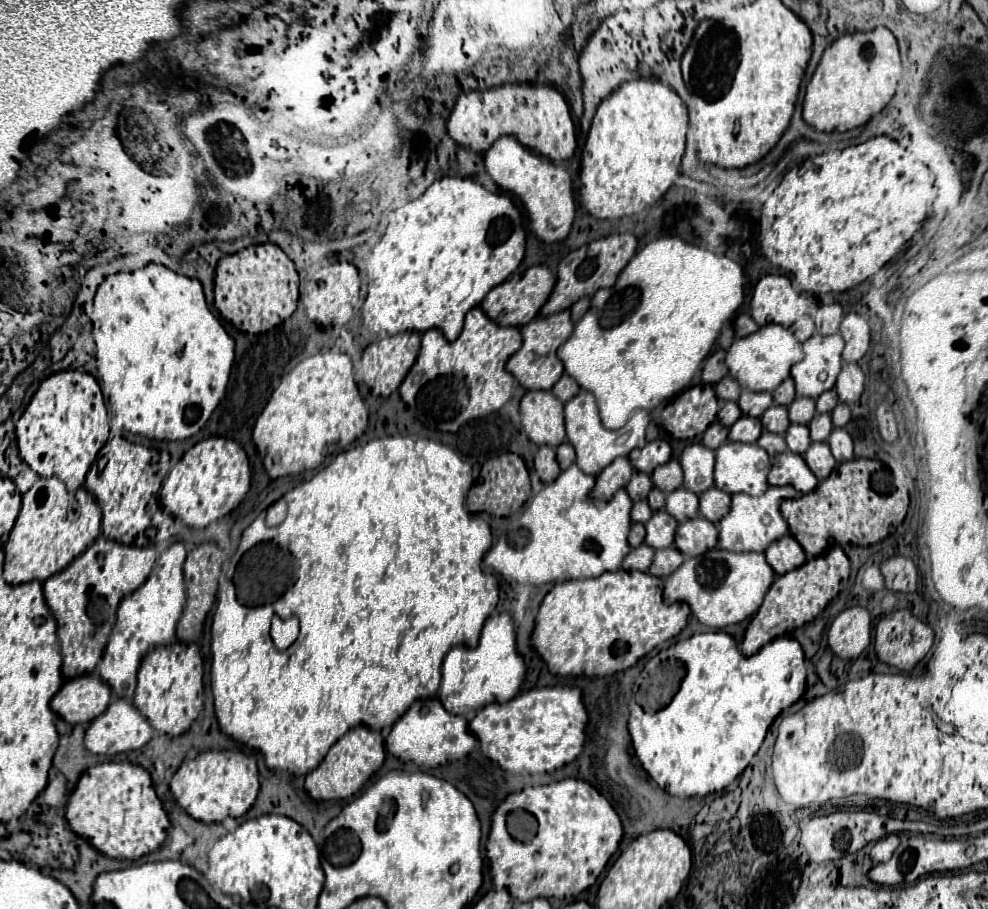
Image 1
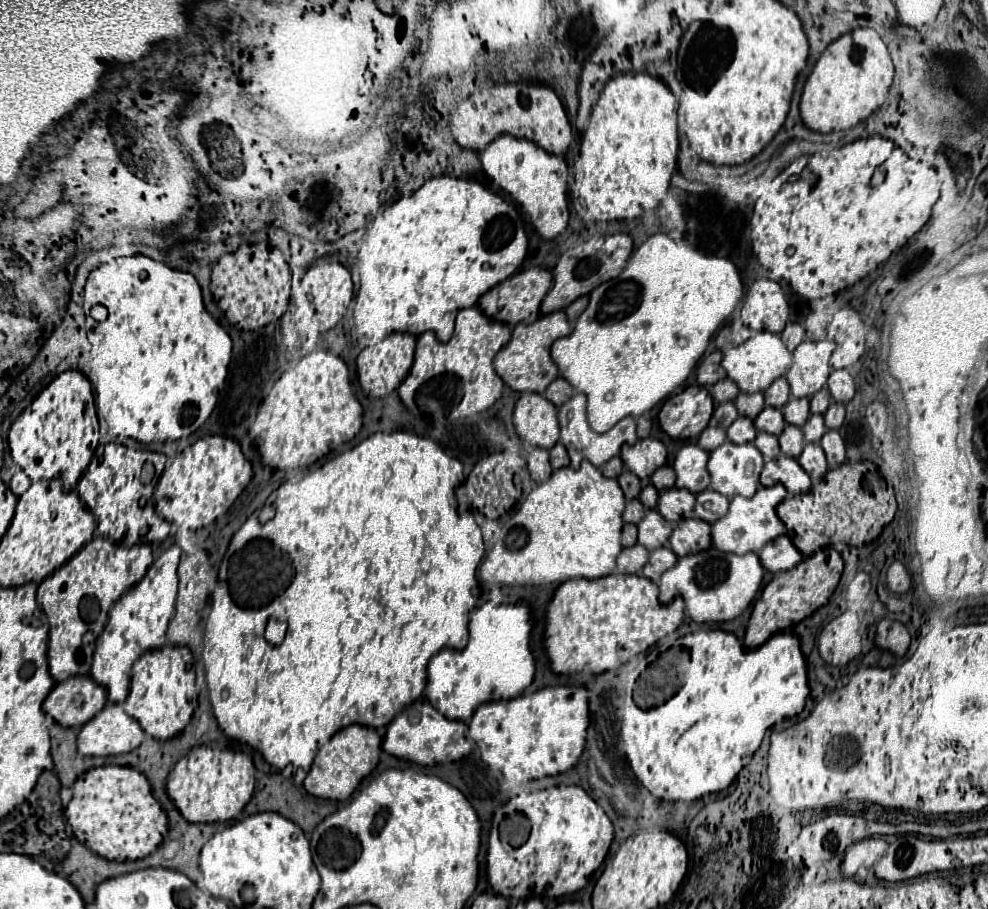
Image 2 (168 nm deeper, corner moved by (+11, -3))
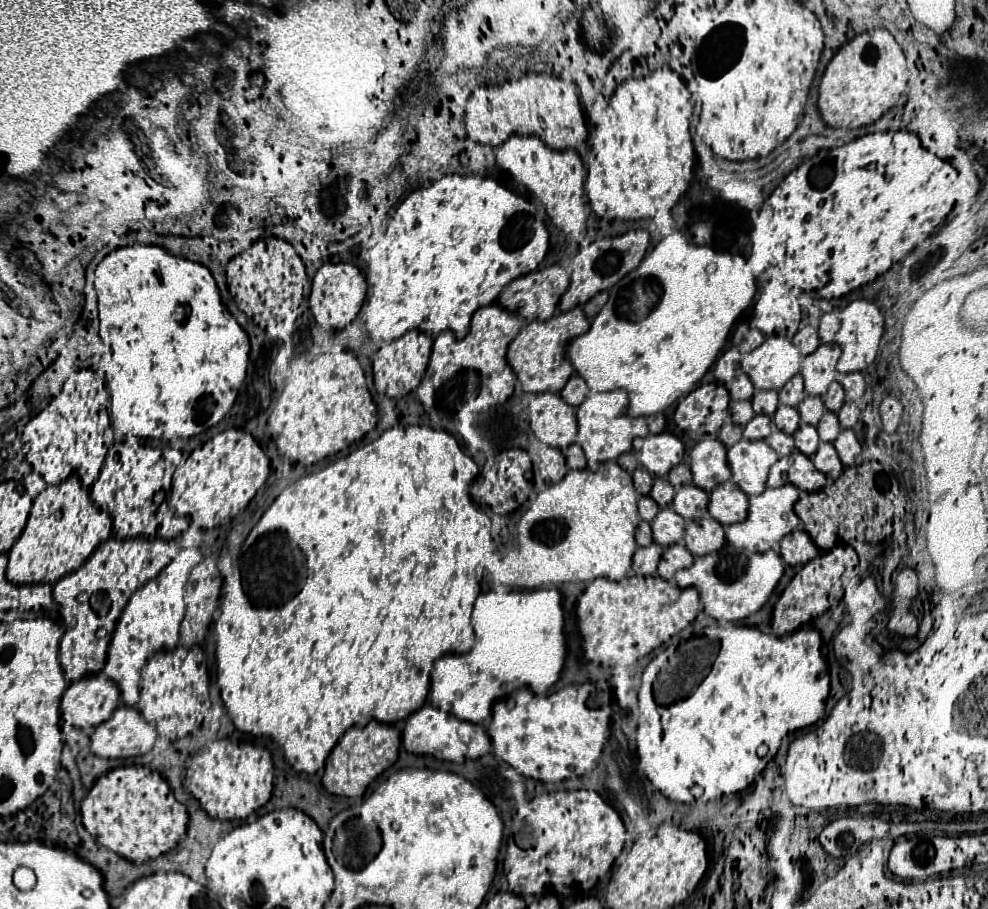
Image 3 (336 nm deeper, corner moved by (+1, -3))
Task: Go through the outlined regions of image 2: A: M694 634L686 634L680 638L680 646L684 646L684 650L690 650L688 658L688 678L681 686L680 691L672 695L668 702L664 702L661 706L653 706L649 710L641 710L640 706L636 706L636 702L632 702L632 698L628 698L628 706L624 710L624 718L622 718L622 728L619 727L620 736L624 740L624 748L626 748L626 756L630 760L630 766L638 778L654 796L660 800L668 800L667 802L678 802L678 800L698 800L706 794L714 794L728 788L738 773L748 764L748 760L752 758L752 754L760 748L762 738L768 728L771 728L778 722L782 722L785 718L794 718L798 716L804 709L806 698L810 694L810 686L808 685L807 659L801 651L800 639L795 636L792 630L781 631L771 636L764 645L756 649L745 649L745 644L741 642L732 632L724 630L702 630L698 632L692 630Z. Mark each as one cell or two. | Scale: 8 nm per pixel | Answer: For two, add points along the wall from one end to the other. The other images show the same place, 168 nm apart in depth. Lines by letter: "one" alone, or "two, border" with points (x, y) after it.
A: one

